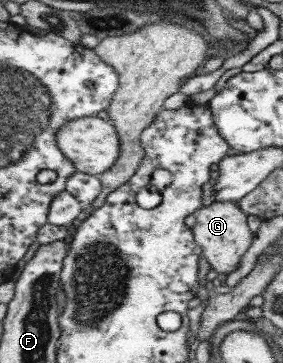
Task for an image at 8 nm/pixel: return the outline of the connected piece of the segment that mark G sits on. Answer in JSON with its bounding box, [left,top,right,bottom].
[191,201,253,274]

